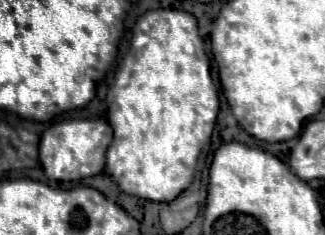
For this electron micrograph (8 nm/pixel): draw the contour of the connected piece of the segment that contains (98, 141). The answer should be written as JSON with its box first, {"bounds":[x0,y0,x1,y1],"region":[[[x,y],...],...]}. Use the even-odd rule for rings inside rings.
{"bounds":[39,118,113,182],"region":[[[65,118],[51,124],[39,142],[39,160],[49,180],[75,182],[87,176],[95,176],[105,166],[105,152],[113,140],[111,126],[101,118]]]}

